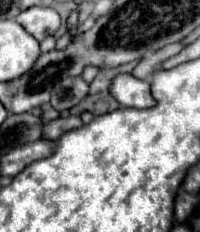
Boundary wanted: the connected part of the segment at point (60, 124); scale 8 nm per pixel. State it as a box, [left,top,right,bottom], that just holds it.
[41,116,83,140]

